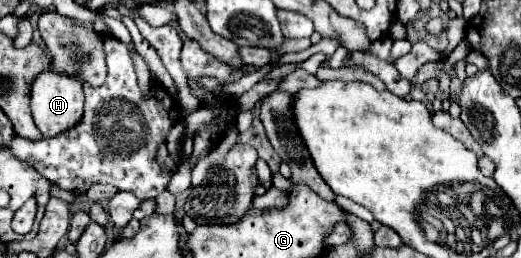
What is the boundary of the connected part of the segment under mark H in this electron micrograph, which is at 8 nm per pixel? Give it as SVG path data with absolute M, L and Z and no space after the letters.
M45 70L35 78L35 82L31 82L31 112L33 112L35 124L47 138L59 136L71 130L73 126L77 126L79 120L83 118L83 104L85 104L83 86L73 76L57 74L55 70Z

